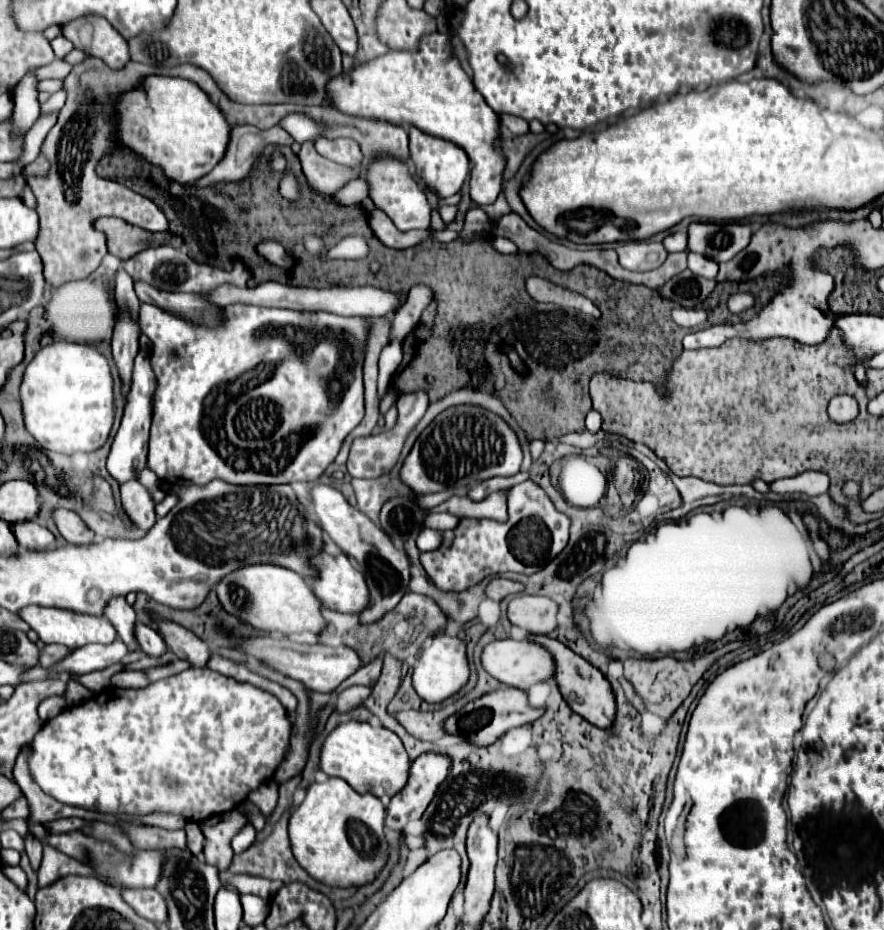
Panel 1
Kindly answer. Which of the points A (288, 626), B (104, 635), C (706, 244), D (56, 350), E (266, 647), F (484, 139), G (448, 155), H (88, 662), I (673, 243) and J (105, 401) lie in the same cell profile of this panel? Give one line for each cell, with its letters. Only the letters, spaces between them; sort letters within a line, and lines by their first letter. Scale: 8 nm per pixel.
A
B
C
D J
E
F
G
H
I

